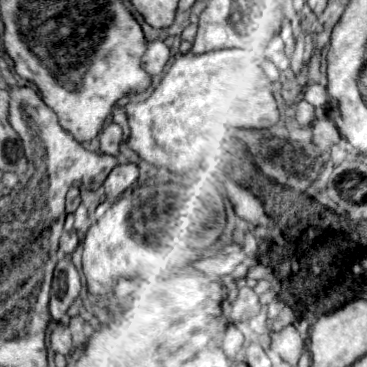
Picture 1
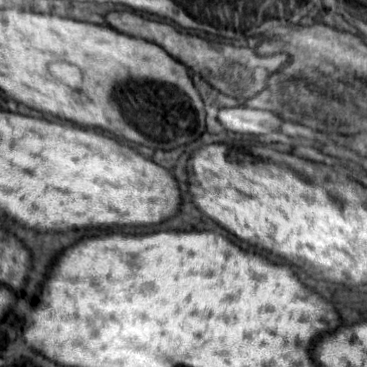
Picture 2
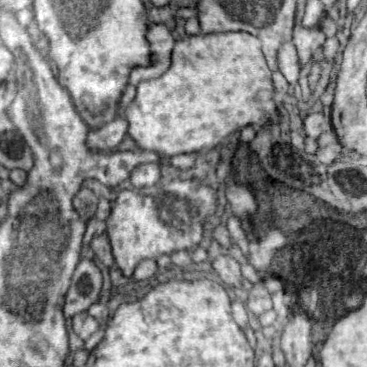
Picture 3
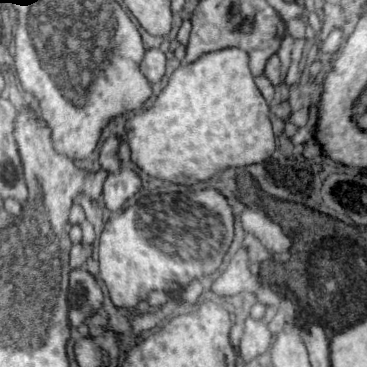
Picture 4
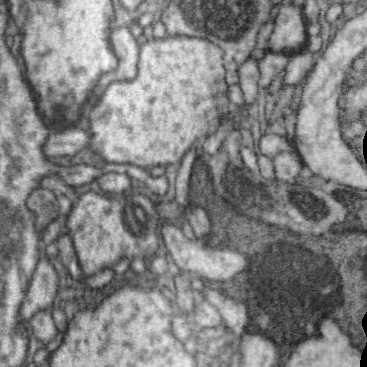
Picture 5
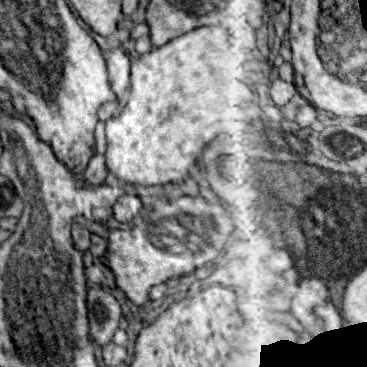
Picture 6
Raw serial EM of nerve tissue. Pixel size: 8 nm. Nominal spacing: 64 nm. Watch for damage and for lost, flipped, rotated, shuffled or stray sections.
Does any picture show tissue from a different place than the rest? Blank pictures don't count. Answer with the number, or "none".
2

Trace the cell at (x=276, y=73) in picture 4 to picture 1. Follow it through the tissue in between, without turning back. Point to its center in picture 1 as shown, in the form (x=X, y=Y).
(x=275, y=53)

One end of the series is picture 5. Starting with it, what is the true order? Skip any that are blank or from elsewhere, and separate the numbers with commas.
5, 3, 6, 1, 4

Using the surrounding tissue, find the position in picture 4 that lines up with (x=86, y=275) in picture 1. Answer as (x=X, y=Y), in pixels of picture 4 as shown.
(x=108, y=288)

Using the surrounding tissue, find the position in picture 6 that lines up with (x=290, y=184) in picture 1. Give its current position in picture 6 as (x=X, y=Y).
(x=287, y=157)

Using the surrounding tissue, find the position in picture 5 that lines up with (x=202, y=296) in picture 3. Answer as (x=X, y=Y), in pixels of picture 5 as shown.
(x=148, y=311)

